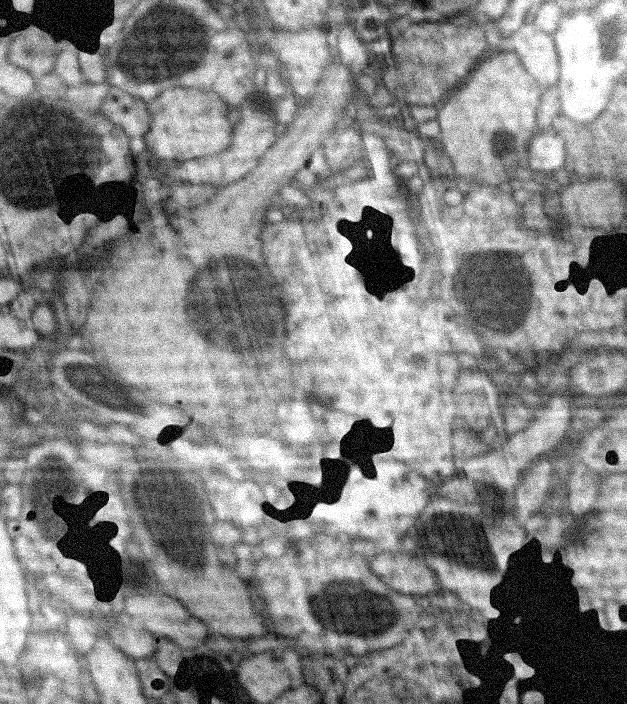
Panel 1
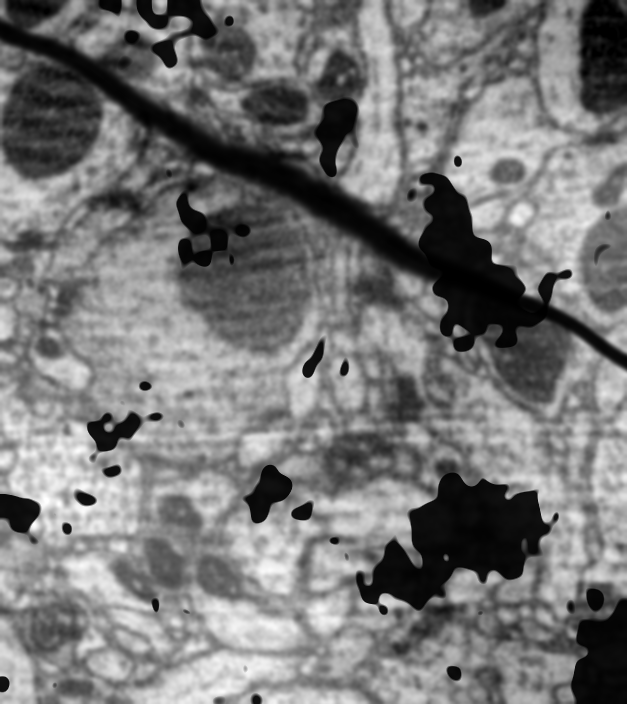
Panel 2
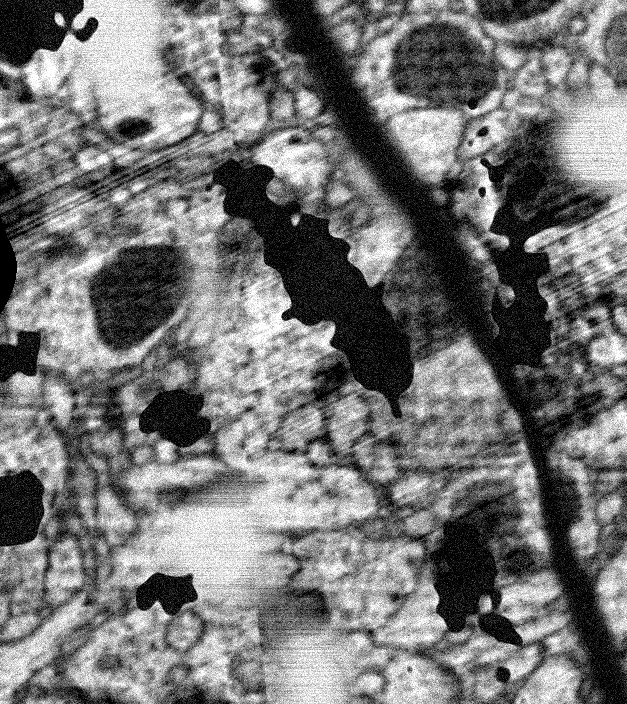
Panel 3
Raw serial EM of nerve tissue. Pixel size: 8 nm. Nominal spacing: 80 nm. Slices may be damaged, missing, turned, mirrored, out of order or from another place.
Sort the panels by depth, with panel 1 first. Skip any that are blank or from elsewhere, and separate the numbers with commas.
1, 3, 2

